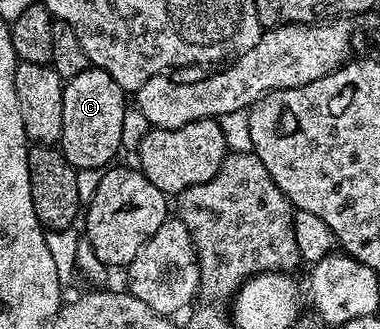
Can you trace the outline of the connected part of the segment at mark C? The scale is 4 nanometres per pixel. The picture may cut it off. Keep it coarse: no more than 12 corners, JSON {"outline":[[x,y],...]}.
{"outline":[[107,71],[65,81],[59,148],[74,169],[122,152],[126,90]]}

